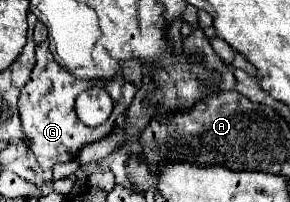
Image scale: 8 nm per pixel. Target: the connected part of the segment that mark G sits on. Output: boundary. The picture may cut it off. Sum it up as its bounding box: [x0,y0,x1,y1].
[19,22,141,170]

